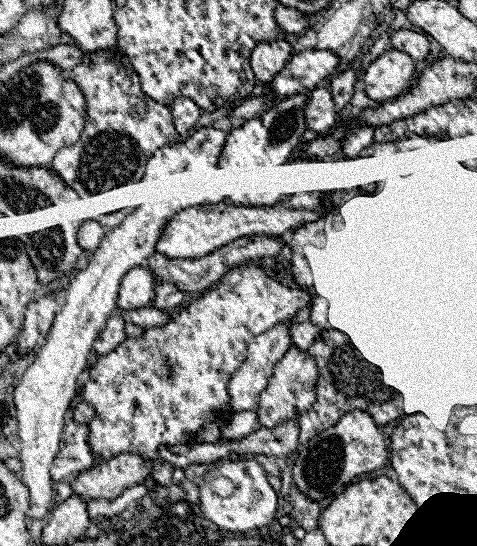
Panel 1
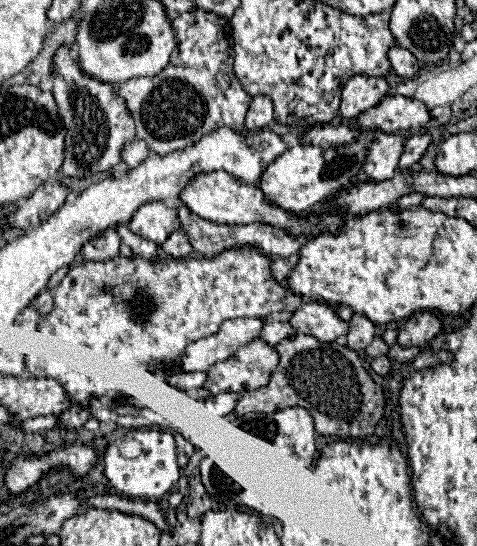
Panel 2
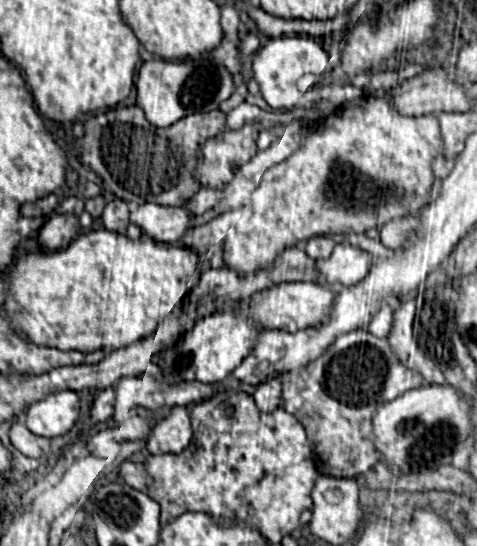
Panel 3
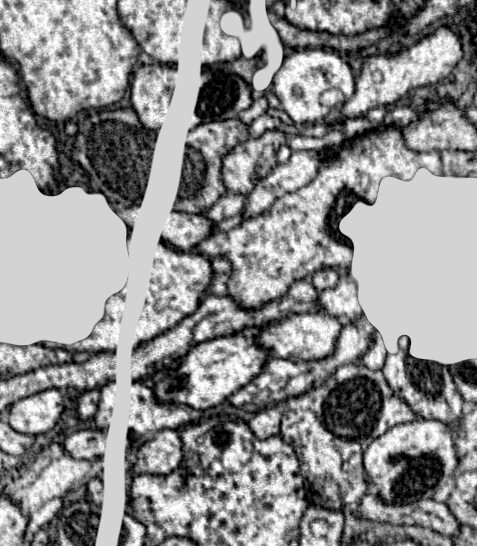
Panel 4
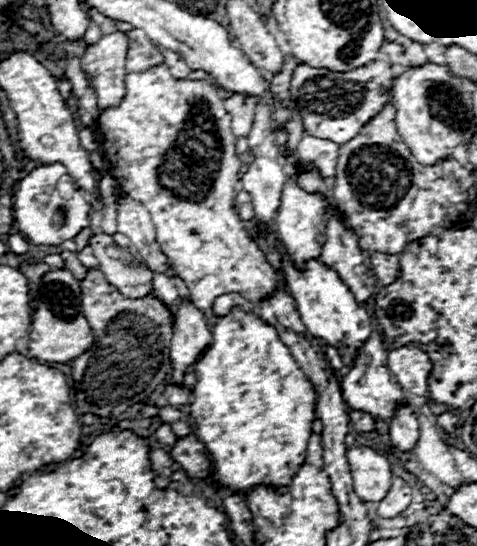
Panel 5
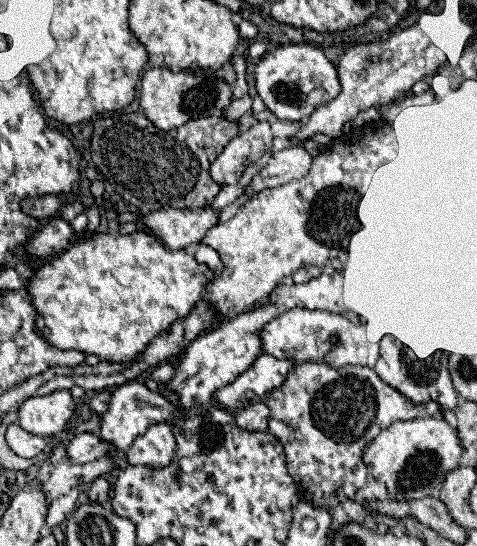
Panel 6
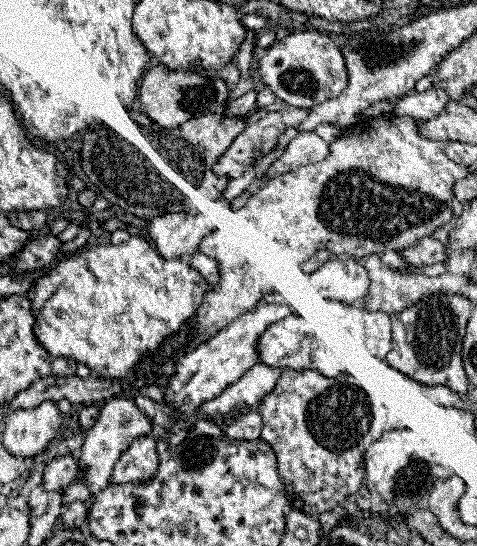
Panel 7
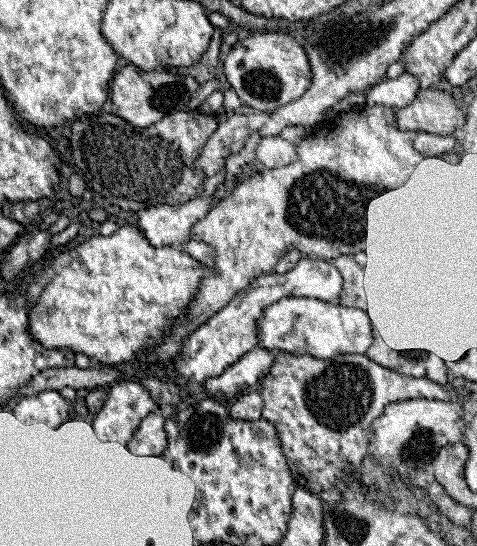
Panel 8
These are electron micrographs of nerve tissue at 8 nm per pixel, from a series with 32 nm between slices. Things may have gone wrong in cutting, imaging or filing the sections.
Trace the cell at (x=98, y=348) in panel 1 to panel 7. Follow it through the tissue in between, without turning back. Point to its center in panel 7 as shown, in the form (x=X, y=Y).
(x=428, y=251)

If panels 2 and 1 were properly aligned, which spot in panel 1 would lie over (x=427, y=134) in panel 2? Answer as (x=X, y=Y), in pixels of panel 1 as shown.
(x=346, y=73)

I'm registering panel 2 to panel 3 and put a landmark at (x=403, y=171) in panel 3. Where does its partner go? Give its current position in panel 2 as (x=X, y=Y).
(x=80, y=305)

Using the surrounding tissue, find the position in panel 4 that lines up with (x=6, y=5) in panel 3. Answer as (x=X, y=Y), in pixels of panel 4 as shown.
(x=5, y=0)

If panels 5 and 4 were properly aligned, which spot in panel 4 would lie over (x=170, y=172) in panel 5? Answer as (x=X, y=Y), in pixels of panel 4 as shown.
(x=348, y=201)

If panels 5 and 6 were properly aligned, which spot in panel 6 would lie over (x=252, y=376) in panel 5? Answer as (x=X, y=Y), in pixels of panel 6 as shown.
(x=136, y=292)

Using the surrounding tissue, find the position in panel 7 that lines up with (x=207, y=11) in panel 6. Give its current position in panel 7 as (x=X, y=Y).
(x=209, y=9)

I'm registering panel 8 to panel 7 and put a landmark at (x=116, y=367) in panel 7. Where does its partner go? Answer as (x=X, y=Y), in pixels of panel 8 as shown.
(x=116, y=353)

